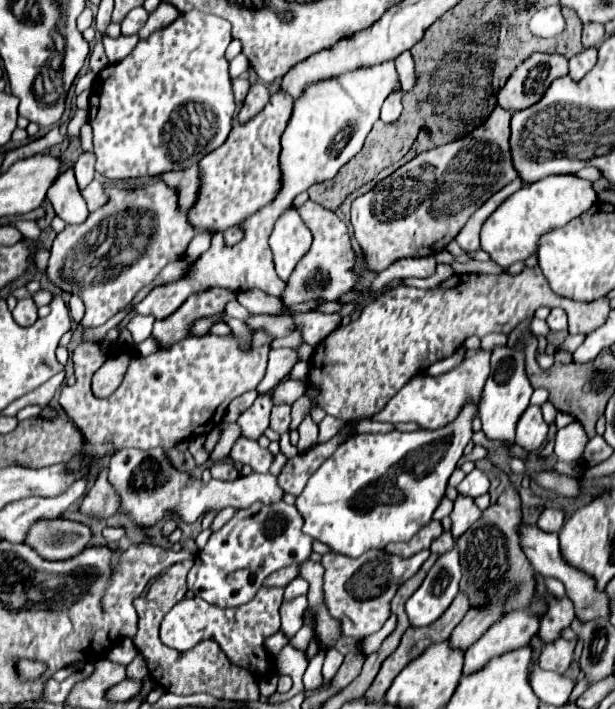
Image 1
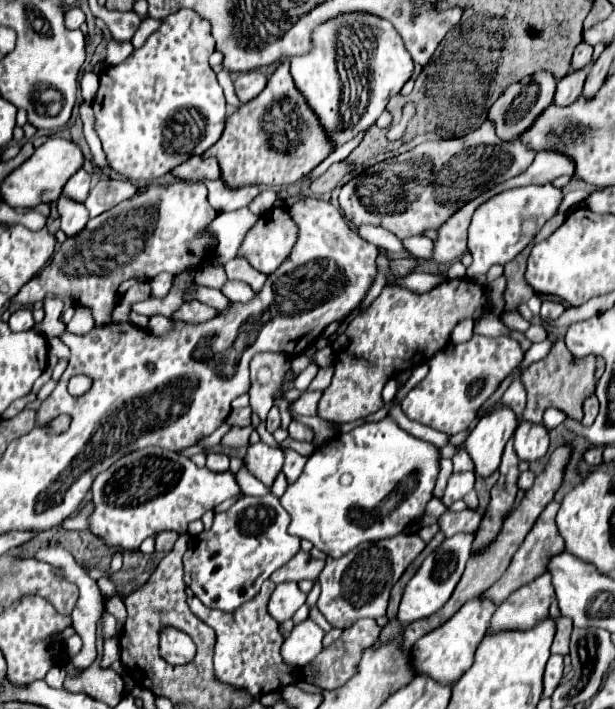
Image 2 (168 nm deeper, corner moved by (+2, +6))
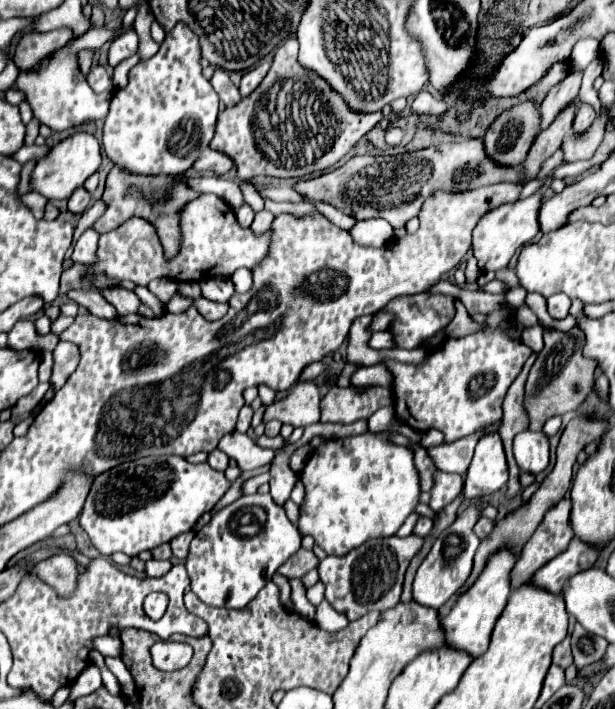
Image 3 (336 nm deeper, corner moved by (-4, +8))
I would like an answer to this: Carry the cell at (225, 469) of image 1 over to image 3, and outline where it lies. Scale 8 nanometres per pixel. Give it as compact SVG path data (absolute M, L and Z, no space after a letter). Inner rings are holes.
M212 450L208 454L208 464L214 468L214 470L226 470L228 468L228 456L222 452L222 450Z

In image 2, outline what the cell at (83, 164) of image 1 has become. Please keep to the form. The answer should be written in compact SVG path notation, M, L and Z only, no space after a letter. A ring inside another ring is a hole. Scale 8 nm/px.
M80 168L80 170L66 182L66 186L64 186L64 194L66 194L68 198L78 200L78 202L84 202L84 200L86 200L88 190L90 190L90 174L88 174L84 168Z

